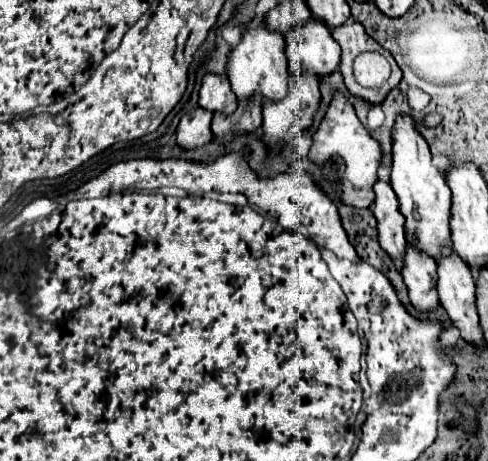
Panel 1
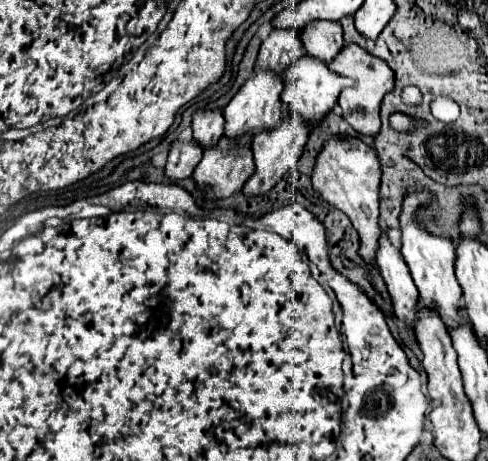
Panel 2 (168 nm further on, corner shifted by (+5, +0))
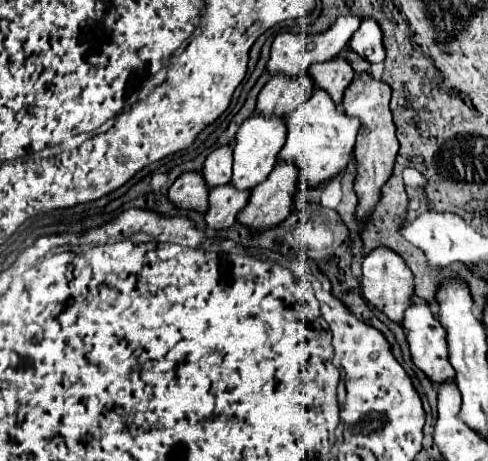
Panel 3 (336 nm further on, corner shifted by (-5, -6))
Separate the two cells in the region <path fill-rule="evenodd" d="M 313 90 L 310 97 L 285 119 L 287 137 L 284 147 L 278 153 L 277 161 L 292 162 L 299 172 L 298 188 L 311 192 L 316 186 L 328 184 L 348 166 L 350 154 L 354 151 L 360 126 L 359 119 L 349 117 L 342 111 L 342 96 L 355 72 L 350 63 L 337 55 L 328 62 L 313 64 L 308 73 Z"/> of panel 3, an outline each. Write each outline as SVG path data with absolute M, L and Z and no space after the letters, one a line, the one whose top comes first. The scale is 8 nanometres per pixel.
M337 55L328 62L313 64L309 67L308 75L313 89L325 90L338 109L342 109L342 96L352 79L355 78L355 72L350 63Z
M313 89L303 106L285 119L285 126L287 137L277 161L292 162L297 167L298 188L305 193L328 184L348 166L348 156L354 151L360 121L338 109L325 90Z

